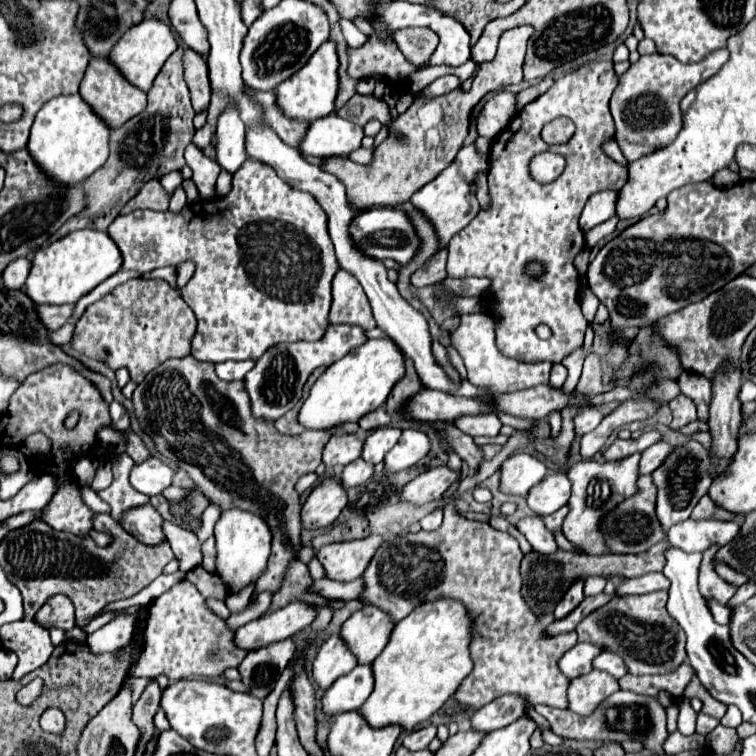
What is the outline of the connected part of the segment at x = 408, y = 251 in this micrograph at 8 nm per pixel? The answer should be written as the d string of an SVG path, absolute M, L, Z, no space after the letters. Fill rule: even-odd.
M371 208L371 210L363 210L351 224L351 236L353 236L355 244L367 256L375 256L377 260L391 258L391 260L395 260L399 264L409 264L413 260L413 256L421 248L421 238L417 234L415 226L411 224L409 216L401 208Z

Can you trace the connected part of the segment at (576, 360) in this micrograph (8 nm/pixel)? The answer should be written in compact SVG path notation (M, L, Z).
M581 346L581 348L577 348L577 352L573 350L571 356L565 356L565 360L561 360L561 364L563 364L563 366L567 368L567 372L569 372L569 376L567 376L565 384L563 384L563 390L565 390L565 392L571 392L571 390L577 386L585 356L587 356L587 350Z

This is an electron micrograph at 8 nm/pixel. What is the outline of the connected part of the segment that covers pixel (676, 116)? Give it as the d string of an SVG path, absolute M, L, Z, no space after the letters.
M721 48L721 50L713 50L701 62L695 64L681 64L677 58L665 54L641 56L635 64L631 64L631 68L619 78L619 86L611 98L611 114L617 130L615 140L621 146L621 150L627 154L629 162L637 160L643 154L665 148L677 138L683 126L683 118L679 110L681 98L689 90L711 78L715 72L719 72L719 68L727 62L727 58L729 58L729 50Z

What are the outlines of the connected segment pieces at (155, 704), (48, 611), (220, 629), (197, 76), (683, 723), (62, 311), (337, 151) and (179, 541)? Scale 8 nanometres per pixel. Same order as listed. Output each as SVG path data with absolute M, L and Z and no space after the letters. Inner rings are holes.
M153 682L147 686L147 690L143 692L143 696L139 698L139 702L133 706L133 722L137 724L137 728L141 728L141 744L143 748L155 738L155 724L153 724L153 716L159 708L159 700L161 700L161 690L159 684Z
M53 596L49 598L41 610L35 614L35 620L41 626L57 626L61 630L71 630L75 626L75 612L73 604L65 596Z
M181 580L149 606L143 654L129 676L157 678L163 674L167 678L221 678L227 668L237 668L247 656L247 650L241 650L233 638L235 632L229 630L223 618L207 608L195 584Z
M193 50L185 52L185 82L191 92L195 112L207 112L211 100L211 82L207 62Z
M679 698L675 704L681 708L681 712L679 712L679 732L683 736L695 734L695 718L697 718L697 712L689 706L689 700L687 698Z
M61 304L61 306L37 306L37 312L41 312L41 320L45 320L45 326L49 330L59 330L63 324L67 324L73 316L75 304Z
M325 116L321 120L315 120L305 136L305 140L301 142L301 150L305 154L313 154L313 156L343 156L343 154L351 154L353 150L361 148L361 140L363 140L363 128L337 116Z
M171 522L163 524L165 536L169 540L169 546L175 554L175 558L179 560L179 570L181 572L189 572L195 566L201 564L201 542L193 532L187 532Z

